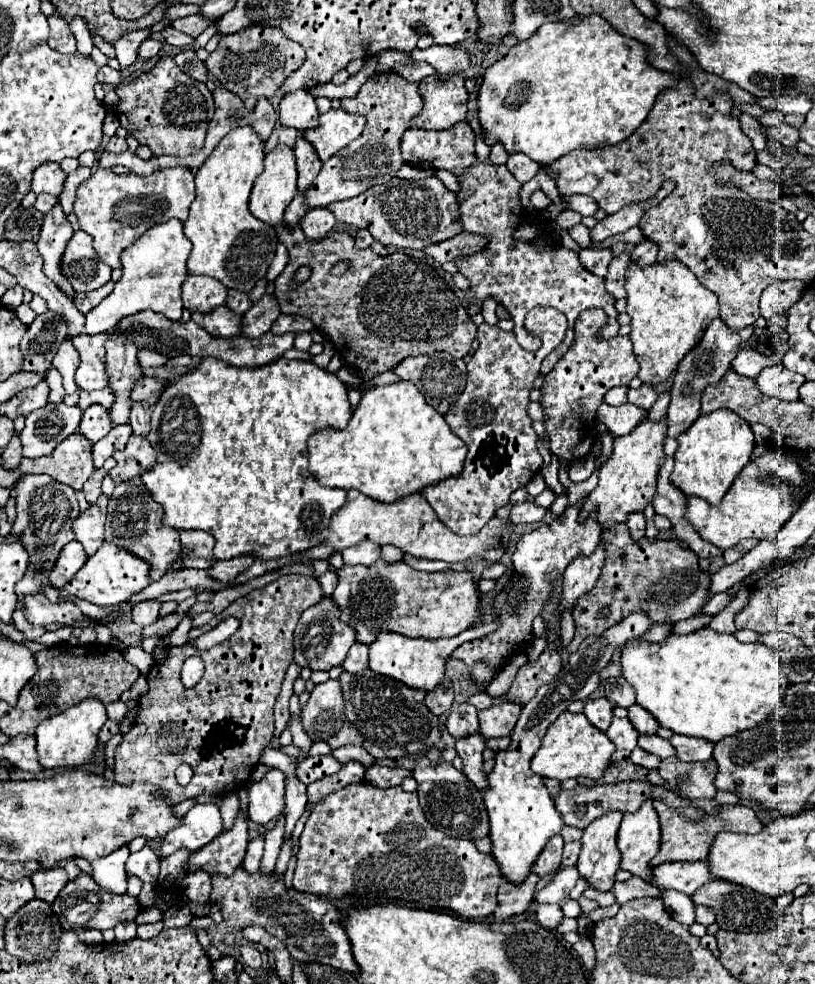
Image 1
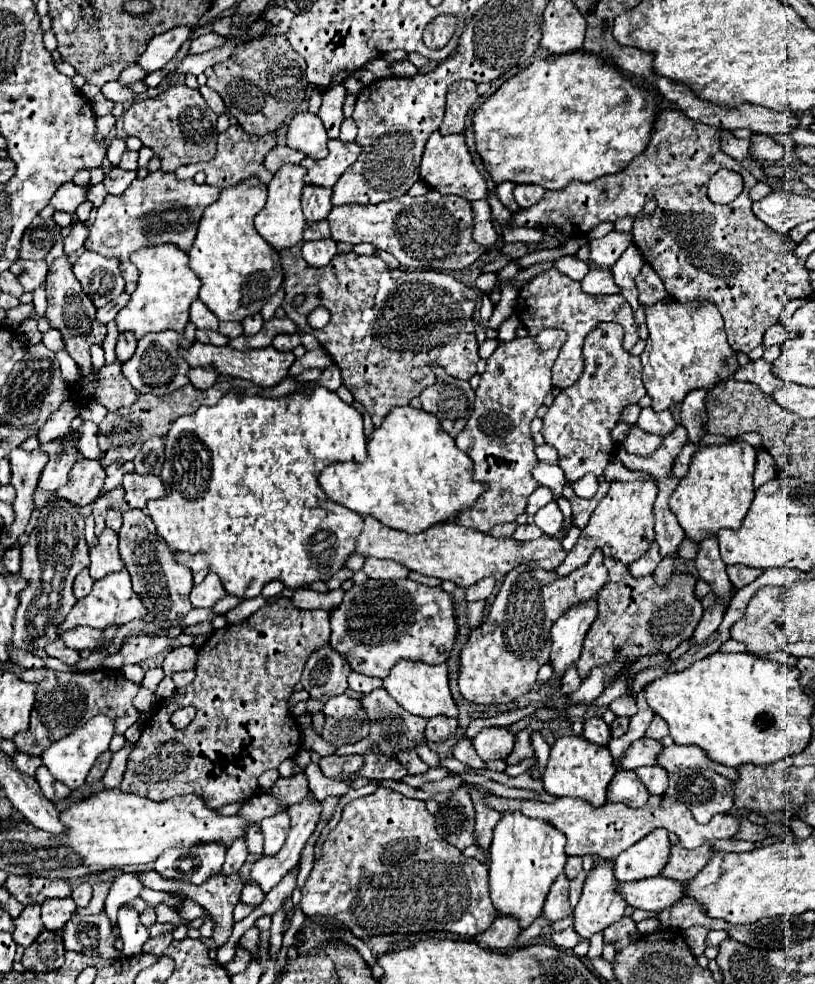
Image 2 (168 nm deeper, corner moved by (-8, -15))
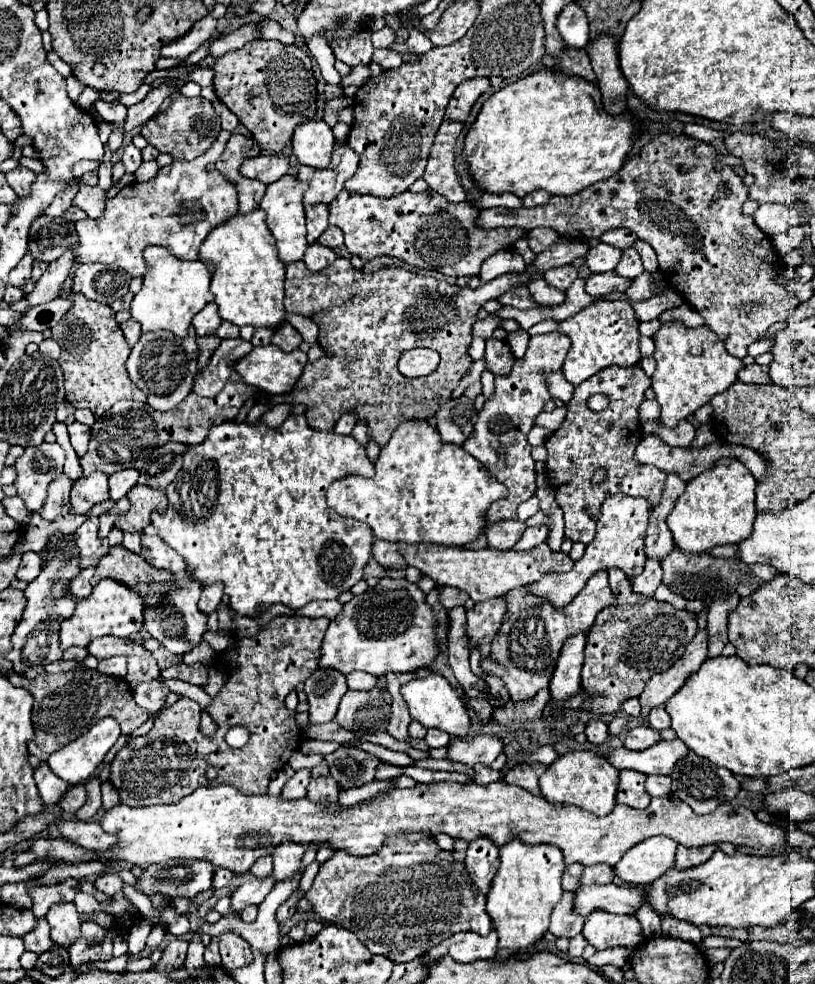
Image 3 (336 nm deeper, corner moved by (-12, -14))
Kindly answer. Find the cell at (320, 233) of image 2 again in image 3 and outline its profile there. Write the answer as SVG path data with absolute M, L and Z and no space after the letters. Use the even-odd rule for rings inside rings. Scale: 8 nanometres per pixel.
M329 225L327 231L317 239L317 243L329 247L329 249L339 249L343 245L343 233L339 231L339 227L333 227Z

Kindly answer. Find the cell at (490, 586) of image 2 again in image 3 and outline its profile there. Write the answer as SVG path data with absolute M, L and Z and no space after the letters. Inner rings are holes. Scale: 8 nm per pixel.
M437 587L439 591L439 603L445 607L445 609L453 609L455 605L463 605L469 595L465 591L459 591L459 589L451 589L451 587Z

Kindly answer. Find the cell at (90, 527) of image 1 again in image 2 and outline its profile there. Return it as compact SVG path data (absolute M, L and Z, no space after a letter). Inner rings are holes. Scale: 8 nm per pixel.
M105 528L99 536L99 542L89 550L89 572L95 580L107 576L109 572L123 570L123 562L119 560L117 552L117 534L111 528Z

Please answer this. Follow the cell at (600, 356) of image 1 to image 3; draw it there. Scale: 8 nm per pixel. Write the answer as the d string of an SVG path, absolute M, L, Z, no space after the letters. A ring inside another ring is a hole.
M639 365L629 369L607 367L607 371L599 371L599 375L593 375L587 383L575 387L573 399L567 405L569 413L565 421L545 441L547 477L555 489L555 501L563 511L565 537L573 543L579 541L589 545L593 541L601 503L609 495L623 493L631 497L645 497L649 501L649 509L659 505L663 499L667 475L655 465L641 465L635 459L635 447L645 435L639 419L639 405L649 385L651 379ZM593 393L605 393L609 397L609 407L605 411L595 413L587 407L587 399ZM597 469L605 469L607 475L603 483L593 485L591 479Z

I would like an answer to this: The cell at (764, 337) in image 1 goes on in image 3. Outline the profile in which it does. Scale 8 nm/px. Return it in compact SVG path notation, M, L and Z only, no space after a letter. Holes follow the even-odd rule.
M747 365L739 371L739 381L743 383L755 383L755 385L763 385L763 383L769 383L769 369L765 365Z

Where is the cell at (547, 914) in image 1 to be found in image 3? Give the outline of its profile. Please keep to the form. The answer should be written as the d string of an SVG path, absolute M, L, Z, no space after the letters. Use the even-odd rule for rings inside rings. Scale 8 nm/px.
M577 935L575 939L571 939L571 941L569 941L569 957L579 959L585 947L587 947L587 939L585 939L583 935Z

